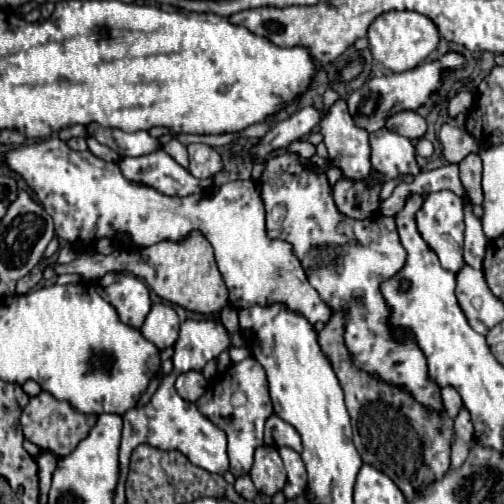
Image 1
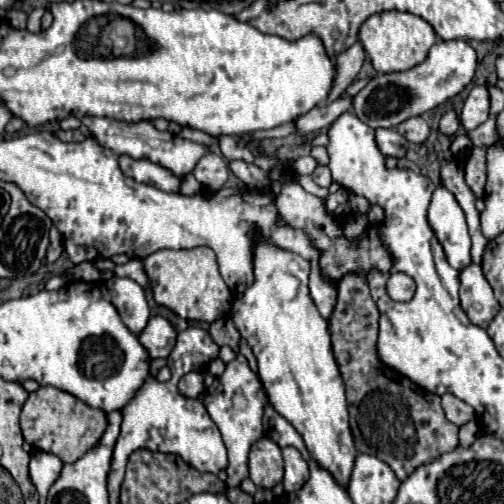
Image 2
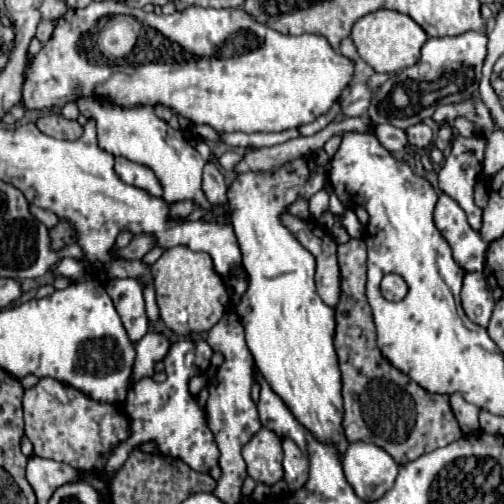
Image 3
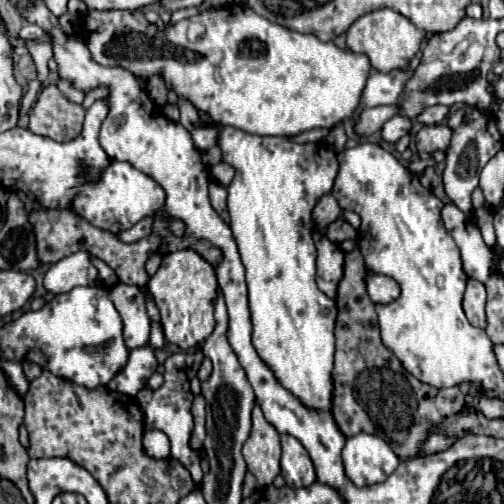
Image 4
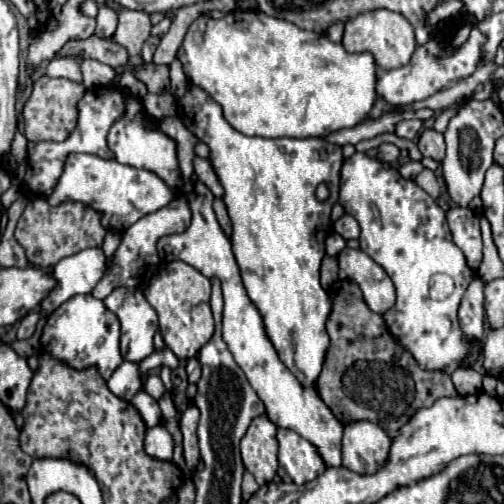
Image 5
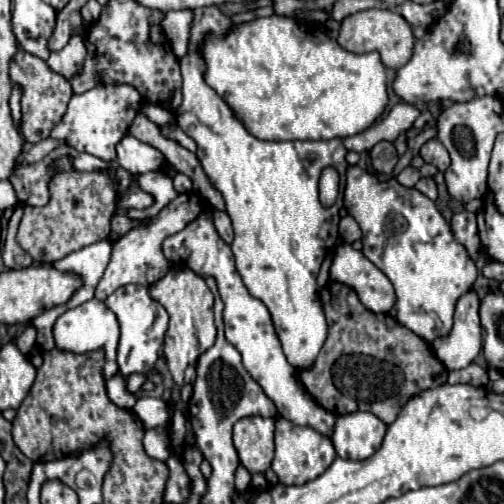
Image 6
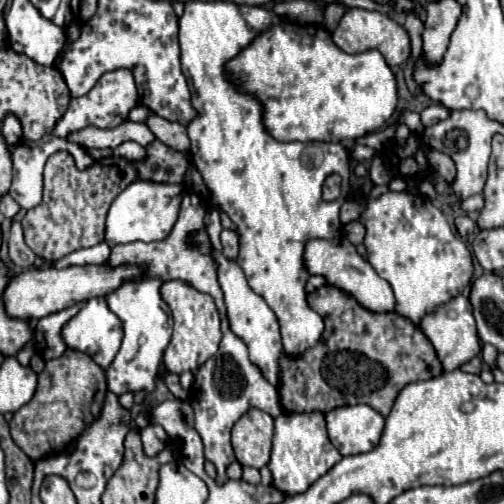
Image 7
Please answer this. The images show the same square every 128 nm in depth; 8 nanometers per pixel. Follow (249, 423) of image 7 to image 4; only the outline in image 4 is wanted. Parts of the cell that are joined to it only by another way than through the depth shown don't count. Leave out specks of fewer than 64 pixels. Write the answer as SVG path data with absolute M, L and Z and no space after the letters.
M256 404L252 410L252 432L242 448L248 472L252 472L260 486L270 486L280 474L280 434L268 424Z

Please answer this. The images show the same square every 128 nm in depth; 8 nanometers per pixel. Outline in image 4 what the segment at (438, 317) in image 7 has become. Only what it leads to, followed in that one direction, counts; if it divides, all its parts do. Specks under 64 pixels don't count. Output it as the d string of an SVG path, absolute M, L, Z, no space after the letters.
M472 278L468 279L462 306L464 306L466 318L470 320L472 326L485 329L487 325L486 303L487 295L484 284Z

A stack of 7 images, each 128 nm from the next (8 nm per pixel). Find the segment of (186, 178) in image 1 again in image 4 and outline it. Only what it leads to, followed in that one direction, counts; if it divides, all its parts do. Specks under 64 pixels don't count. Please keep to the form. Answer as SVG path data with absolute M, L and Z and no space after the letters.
M114 160L102 174L102 180L94 186L86 186L80 190L72 202L74 210L84 216L92 226L108 230L112 234L118 234L122 230L132 228L138 220L146 216L154 216L154 212L164 204L164 190L162 186L150 178L148 174L140 172L128 162Z

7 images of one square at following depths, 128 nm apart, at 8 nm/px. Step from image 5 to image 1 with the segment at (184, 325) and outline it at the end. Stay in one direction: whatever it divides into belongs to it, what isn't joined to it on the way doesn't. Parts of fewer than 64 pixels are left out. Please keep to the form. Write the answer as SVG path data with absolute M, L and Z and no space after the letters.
M190 232L184 240L162 240L148 248L114 250L112 254L80 254L70 264L48 264L56 274L80 274L86 280L100 280L108 272L130 272L144 278L146 284L164 300L200 314L216 314L228 304L228 290L218 272L210 242L200 232Z

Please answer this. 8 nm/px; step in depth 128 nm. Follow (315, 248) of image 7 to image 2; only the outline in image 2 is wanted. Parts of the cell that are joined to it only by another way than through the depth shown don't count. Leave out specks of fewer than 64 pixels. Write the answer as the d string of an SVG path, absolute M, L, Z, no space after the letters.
M390 274L388 294L392 300L410 300L414 296L416 284L408 274Z

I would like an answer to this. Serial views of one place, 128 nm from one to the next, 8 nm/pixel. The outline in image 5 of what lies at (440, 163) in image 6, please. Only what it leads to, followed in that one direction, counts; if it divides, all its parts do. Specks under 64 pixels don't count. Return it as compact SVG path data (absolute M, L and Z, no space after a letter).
M432 128L424 130L420 134L420 140L418 140L418 148L424 156L430 156L434 158L436 162L442 162L444 160L444 152L446 152L446 144L444 144L444 136Z

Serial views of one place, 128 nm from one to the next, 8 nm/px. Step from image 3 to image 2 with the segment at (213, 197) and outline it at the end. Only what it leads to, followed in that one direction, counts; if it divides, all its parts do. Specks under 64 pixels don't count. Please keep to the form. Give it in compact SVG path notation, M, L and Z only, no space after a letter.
M208 152L198 160L194 176L202 186L218 192L228 178L228 164L224 162L224 158L216 156L214 152Z

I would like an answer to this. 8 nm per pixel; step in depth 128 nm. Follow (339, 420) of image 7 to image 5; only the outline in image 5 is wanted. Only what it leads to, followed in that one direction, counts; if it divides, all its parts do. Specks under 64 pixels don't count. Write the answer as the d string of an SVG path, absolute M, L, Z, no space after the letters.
M354 422L344 428L344 440L342 440L342 466L352 468L352 472L376 472L384 460L388 460L388 448L390 438L388 434L372 422Z

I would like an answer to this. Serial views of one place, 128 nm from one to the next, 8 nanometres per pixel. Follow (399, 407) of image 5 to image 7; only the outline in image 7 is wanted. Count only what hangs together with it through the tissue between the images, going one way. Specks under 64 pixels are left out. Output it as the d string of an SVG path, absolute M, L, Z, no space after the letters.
M330 284L308 294L308 304L324 318L326 330L320 342L314 348L306 350L302 356L282 358L278 392L282 408L286 412L330 412L332 408L340 406L368 404L382 416L388 416L396 396L406 384L412 384L416 380L430 380L442 374L442 364L430 340L408 318L402 318L396 312L368 312L356 302L356 298L348 296L344 290Z

